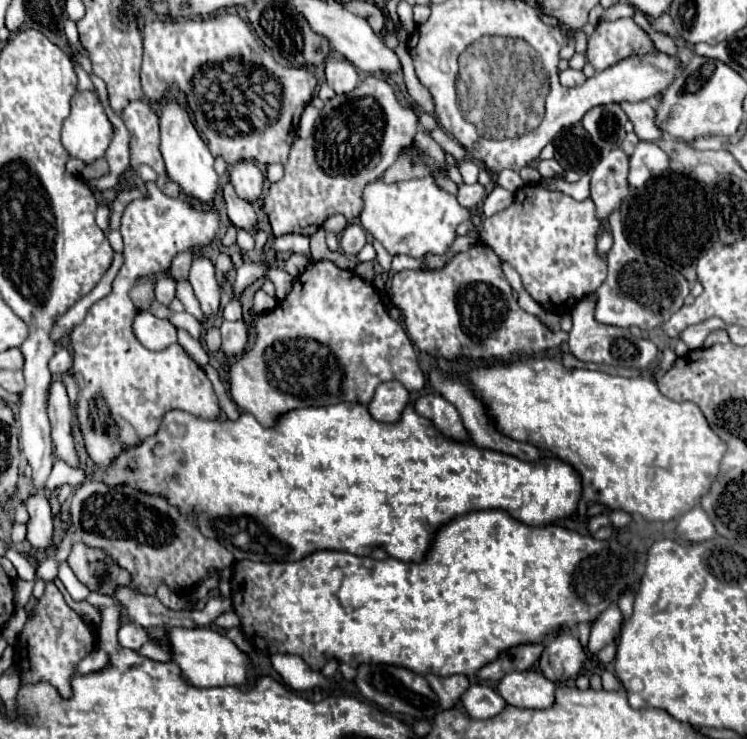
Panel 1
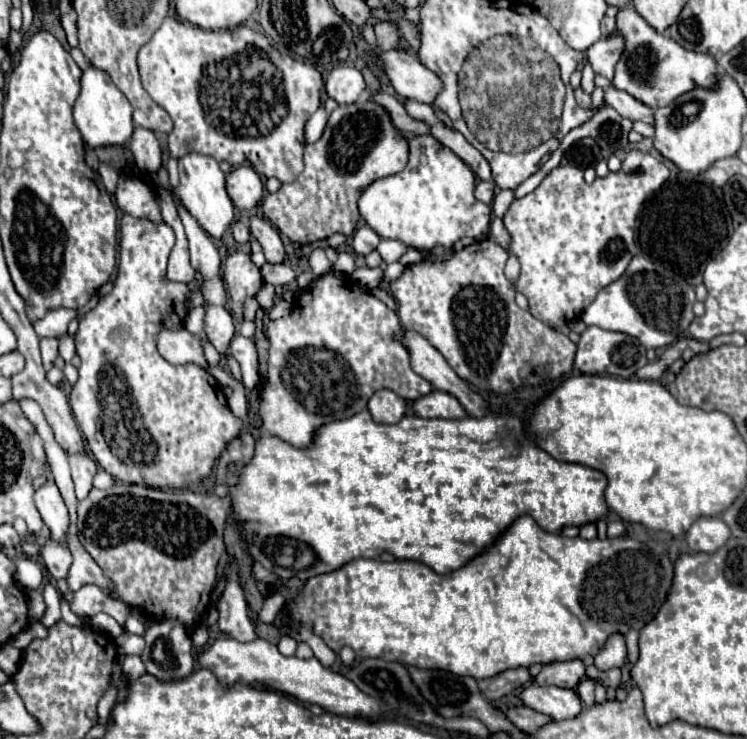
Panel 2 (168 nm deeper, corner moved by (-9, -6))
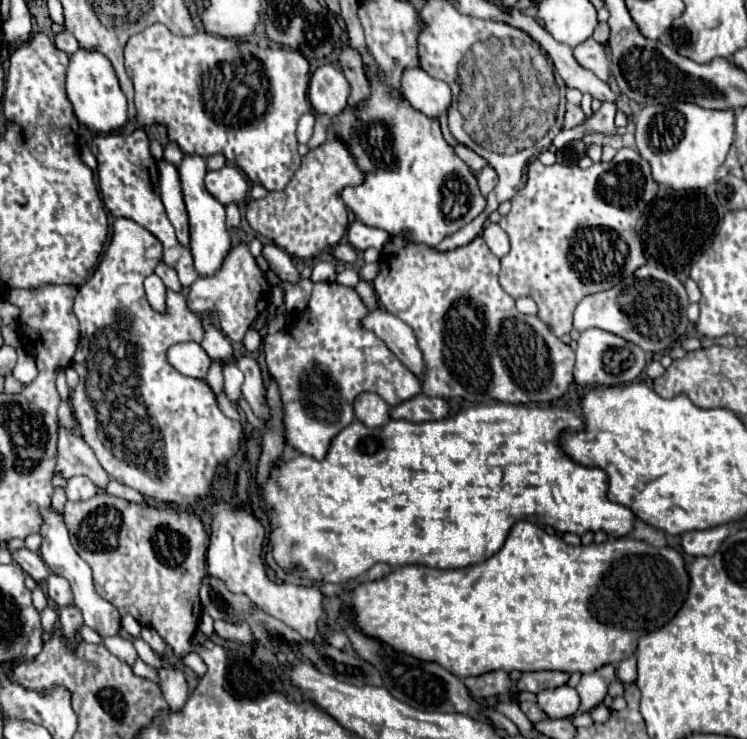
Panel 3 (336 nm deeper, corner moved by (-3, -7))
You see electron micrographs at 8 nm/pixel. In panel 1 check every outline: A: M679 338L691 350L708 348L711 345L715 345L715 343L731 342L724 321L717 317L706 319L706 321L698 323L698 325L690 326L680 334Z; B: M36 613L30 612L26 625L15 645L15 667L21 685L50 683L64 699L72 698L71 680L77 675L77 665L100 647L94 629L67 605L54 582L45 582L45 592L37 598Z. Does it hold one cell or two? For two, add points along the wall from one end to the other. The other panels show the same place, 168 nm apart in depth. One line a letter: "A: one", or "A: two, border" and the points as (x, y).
A: two, border (725, 329), (713, 330), (703, 340), (703, 347)
B: one

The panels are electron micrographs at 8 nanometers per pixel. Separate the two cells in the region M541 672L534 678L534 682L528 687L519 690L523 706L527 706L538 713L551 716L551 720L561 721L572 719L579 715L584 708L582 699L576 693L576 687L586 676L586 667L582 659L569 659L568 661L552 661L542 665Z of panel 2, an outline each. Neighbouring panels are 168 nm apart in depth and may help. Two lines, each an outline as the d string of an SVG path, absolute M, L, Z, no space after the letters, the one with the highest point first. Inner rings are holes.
M582 659L568 661L552 661L542 665L541 672L534 678L534 682L542 686L555 686L576 690L579 683L586 676L586 667Z
M533 682L528 687L519 690L519 694L521 694L519 703L538 713L551 716L551 720L555 721L572 719L584 708L582 699L573 689L542 686Z

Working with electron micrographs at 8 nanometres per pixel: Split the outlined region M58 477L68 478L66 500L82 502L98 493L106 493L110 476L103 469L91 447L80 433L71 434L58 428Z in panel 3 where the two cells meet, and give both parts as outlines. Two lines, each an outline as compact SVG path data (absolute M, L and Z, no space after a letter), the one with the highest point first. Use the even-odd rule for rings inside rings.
M58 428L58 462L56 475L63 478L86 476L100 493L106 493L110 476L103 469L91 447L80 433L71 434L65 428Z
M72 476L66 484L66 500L72 502L82 502L90 500L100 493L100 489L86 478L86 476Z

